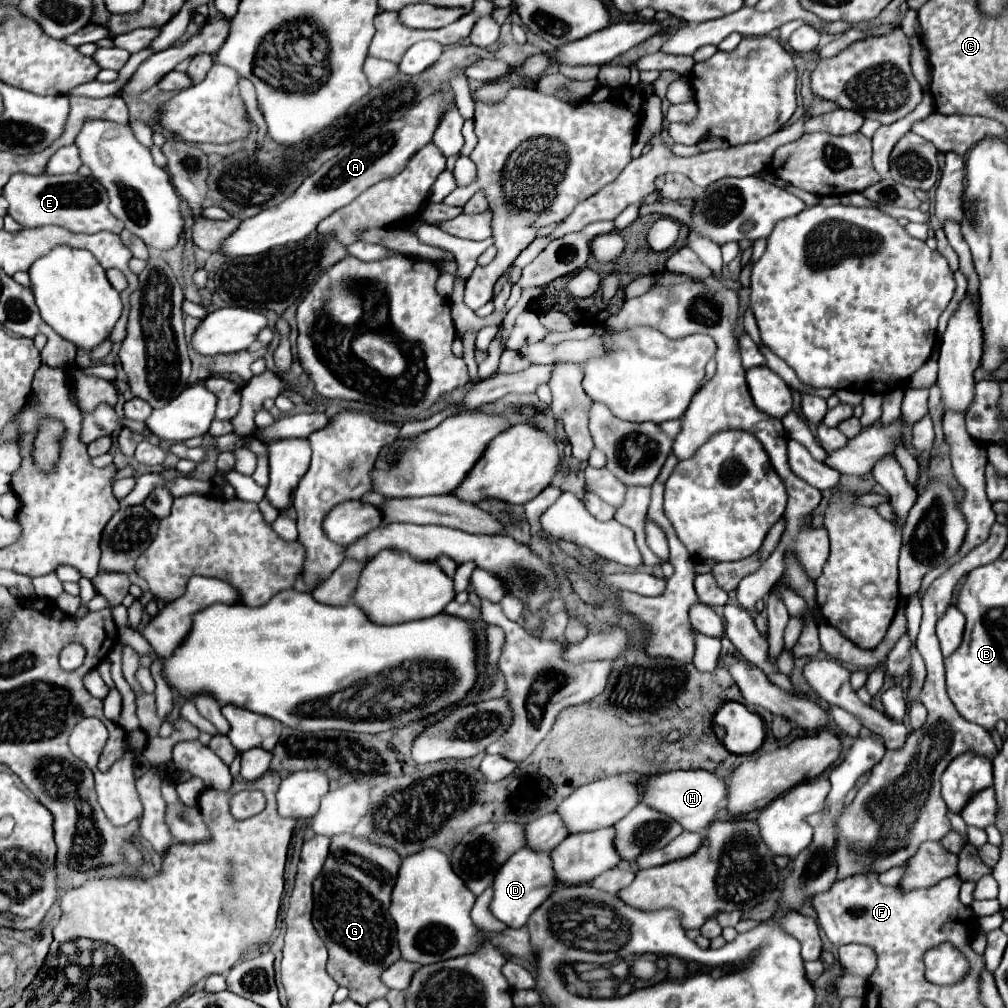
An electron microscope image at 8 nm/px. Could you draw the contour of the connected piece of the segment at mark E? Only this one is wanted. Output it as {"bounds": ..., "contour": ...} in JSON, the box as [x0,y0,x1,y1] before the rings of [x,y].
{"bounds":[2,174,124,234],"contour":[[[14,174],[4,186],[2,196],[8,200],[8,214],[24,228],[56,224],[68,228],[70,232],[84,232],[84,234],[96,234],[100,230],[120,234],[124,230],[122,220],[112,216],[108,210],[106,190],[94,178],[84,178],[78,174],[62,174],[62,176]]]}

